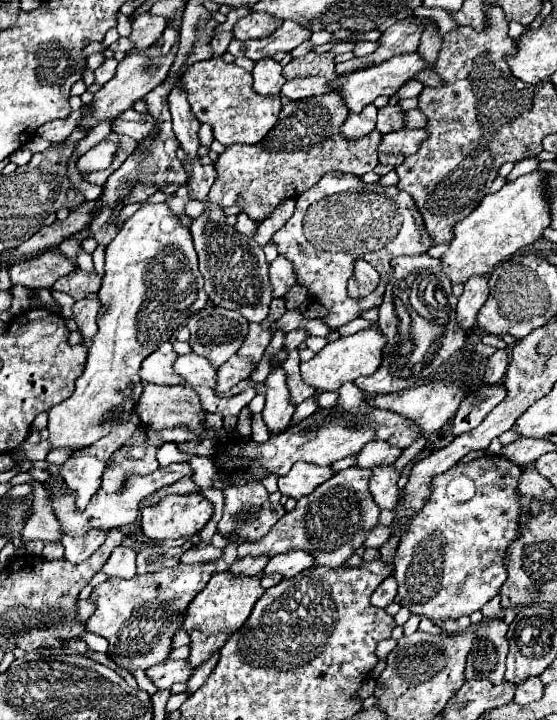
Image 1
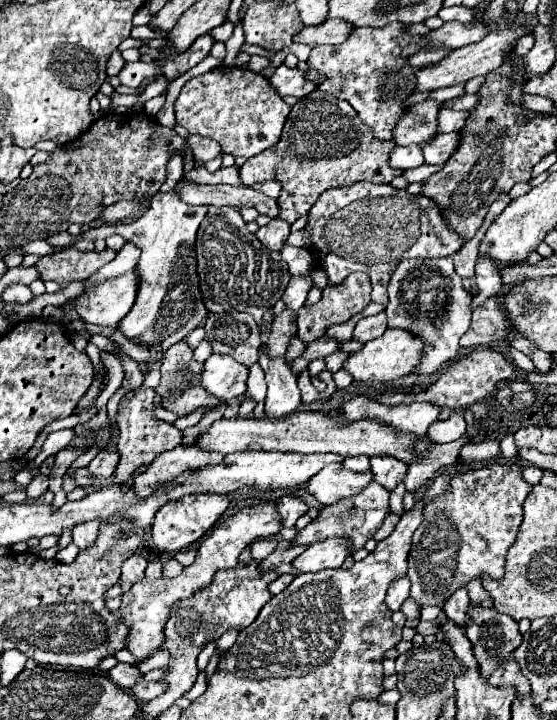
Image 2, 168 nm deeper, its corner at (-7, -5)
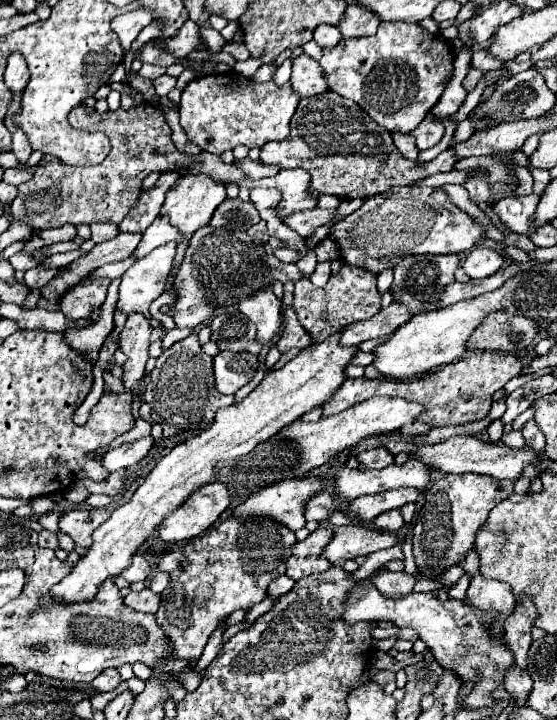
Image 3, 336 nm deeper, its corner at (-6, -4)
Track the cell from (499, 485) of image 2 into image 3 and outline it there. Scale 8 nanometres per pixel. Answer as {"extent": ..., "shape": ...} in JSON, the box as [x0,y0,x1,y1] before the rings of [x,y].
{"extent":[413,474,513,578],"shape":[[[443,474],[425,492],[425,504],[413,528],[413,554],[423,578],[433,578],[449,566],[459,564],[473,548],[477,530],[485,524],[489,510],[513,494],[513,482],[495,480],[485,474]]]}

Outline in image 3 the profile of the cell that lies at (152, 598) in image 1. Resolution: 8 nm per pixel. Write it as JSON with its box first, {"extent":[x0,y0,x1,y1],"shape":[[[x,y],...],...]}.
{"extent":[233,474,325,530],"shape":[[[307,474],[303,478],[287,478],[287,480],[281,480],[273,486],[267,486],[267,488],[259,490],[257,494],[249,496],[243,504],[237,506],[237,510],[233,514],[237,514],[237,518],[247,518],[249,514],[265,514],[265,516],[271,516],[277,522],[285,524],[291,530],[299,530],[299,528],[305,526],[303,510],[305,510],[307,498],[321,492],[323,488],[325,488],[325,476],[319,476],[319,474]]]}

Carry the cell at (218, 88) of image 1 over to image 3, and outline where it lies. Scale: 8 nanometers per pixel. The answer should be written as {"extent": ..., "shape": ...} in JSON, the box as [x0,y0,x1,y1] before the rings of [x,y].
{"extent":[181,72,301,154],"shape":[[[225,72],[215,76],[195,78],[187,84],[181,96],[181,128],[187,138],[201,146],[203,152],[223,154],[241,144],[249,148],[261,148],[271,140],[285,140],[289,136],[289,122],[295,114],[301,96],[293,90],[291,82],[277,86],[275,82],[257,84],[251,78]]]}

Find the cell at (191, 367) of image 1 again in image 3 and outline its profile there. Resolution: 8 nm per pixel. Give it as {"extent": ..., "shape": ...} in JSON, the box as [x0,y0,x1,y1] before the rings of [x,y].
{"extent":[215,352,259,394],"shape":[[[219,352],[215,356],[215,388],[221,394],[235,394],[257,372],[259,360],[249,352]]]}

